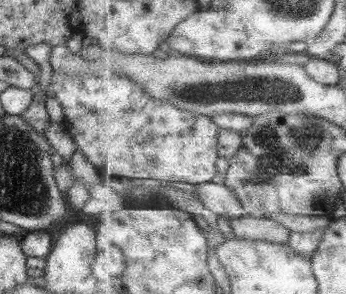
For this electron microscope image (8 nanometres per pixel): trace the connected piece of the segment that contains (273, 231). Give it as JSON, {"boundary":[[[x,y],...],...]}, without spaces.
{"boundary":[[[252,215],[231,220],[235,235],[242,239],[266,240],[272,243],[288,243],[293,231],[271,217],[259,218]]]}

